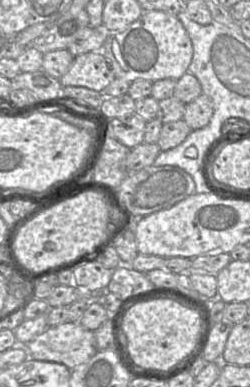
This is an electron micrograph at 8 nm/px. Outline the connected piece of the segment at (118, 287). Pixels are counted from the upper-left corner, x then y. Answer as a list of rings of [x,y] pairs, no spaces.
[[[117,267],[113,270],[112,278],[107,286],[107,291],[115,293],[123,298],[151,292],[157,289],[150,282],[147,275],[133,268]]]

